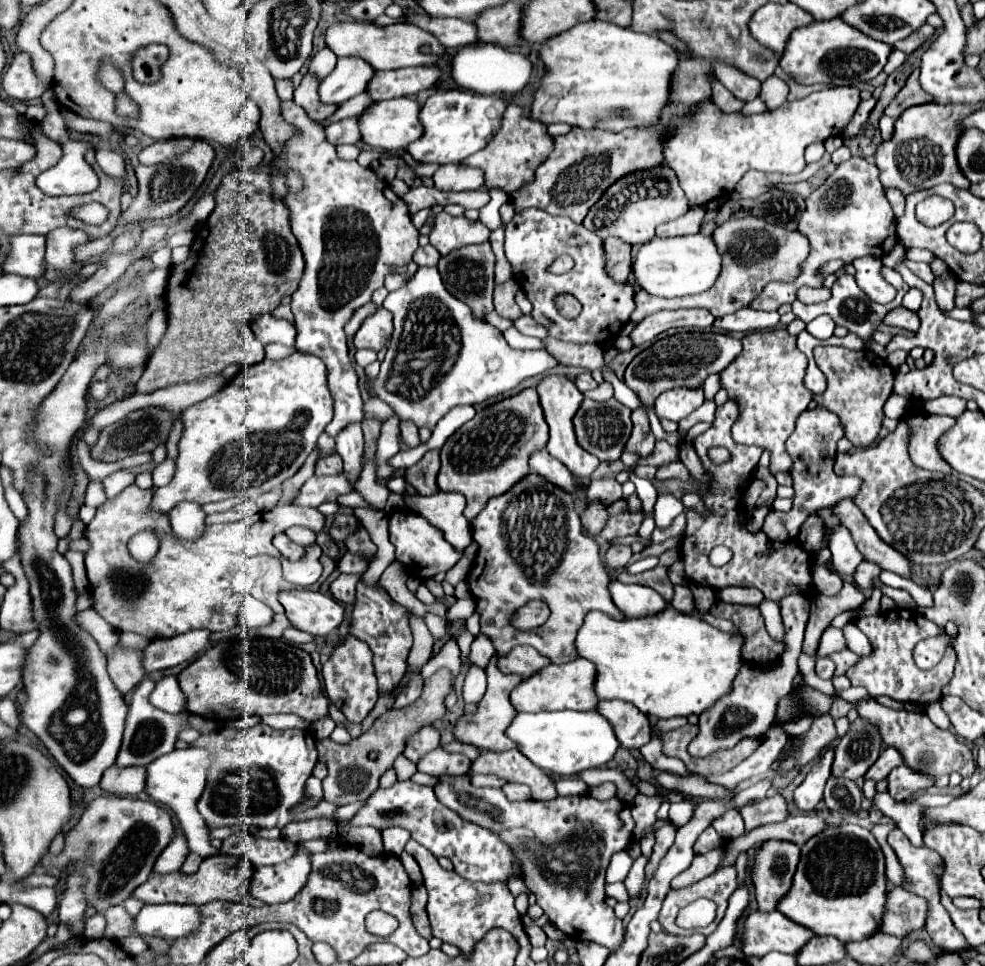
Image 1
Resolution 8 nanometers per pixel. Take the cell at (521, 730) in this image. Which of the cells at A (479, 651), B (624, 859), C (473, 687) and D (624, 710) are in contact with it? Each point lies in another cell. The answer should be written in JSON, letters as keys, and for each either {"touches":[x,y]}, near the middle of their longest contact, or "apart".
{"A":"apart","B":"apart","C":"apart","D":{"touches":[610,725]}}

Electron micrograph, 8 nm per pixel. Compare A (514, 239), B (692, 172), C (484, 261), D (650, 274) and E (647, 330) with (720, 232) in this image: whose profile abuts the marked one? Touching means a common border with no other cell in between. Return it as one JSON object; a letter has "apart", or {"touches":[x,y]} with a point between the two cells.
{"A":{"touches":[634,307]},"B":"apart","C":"apart","D":{"touches":[697,293]},"E":{"touches":[677,309]}}

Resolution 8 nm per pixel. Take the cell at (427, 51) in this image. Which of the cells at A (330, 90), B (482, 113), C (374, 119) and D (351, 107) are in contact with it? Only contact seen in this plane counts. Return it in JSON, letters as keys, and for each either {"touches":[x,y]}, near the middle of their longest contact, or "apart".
{"A":{"touches":[360,59]},"B":"apart","C":"apart","D":"apart"}

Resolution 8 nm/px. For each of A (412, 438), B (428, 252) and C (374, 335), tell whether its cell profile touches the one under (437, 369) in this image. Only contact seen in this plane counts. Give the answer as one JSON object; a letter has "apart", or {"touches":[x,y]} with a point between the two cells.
{"A":{"touches":[409,421]},"B":{"touches":[427,266]},"C":{"touches":[391,322]}}

